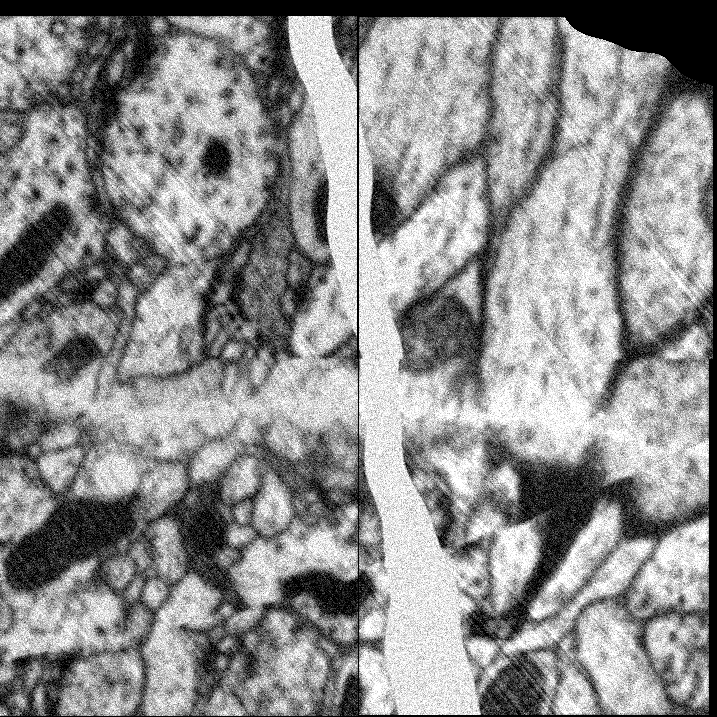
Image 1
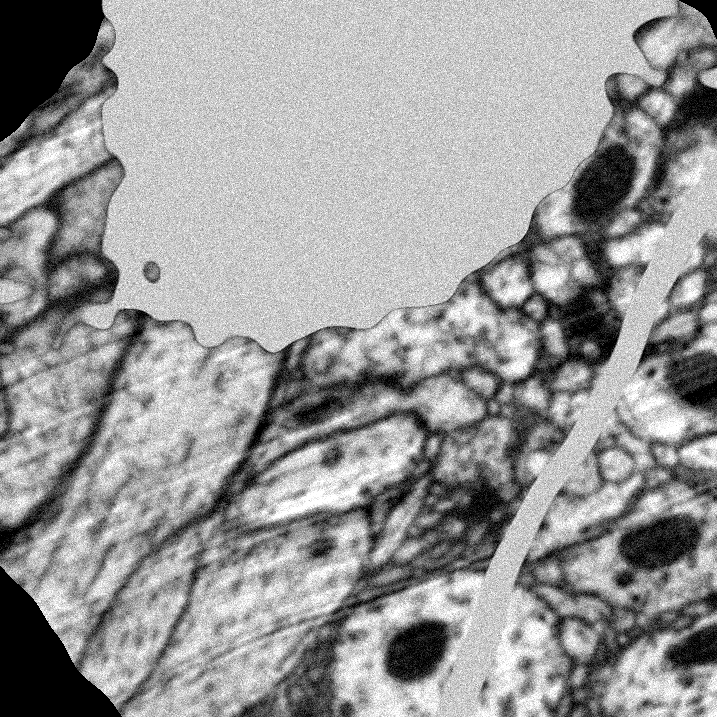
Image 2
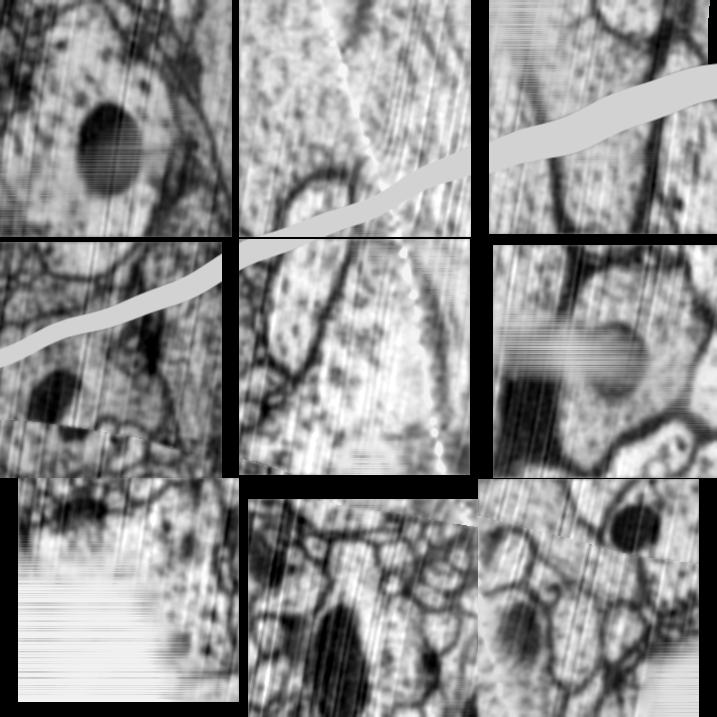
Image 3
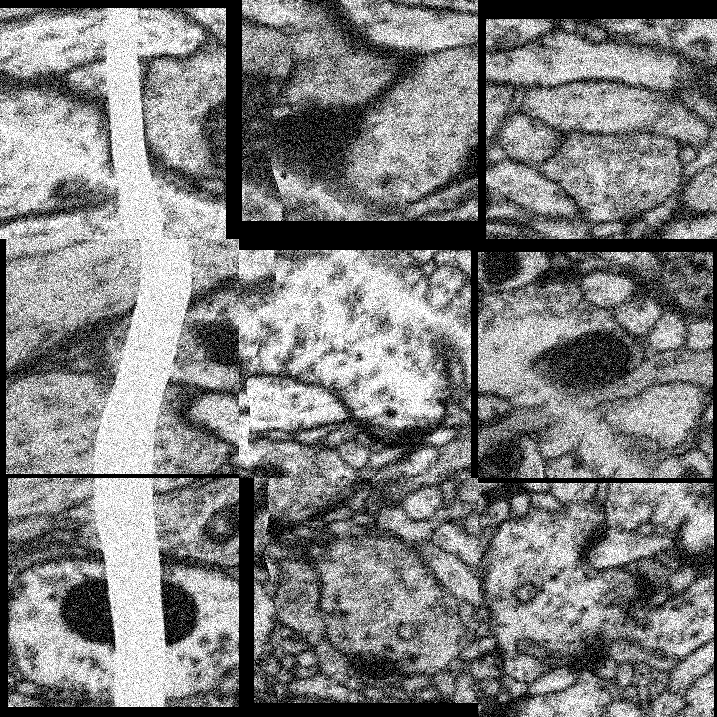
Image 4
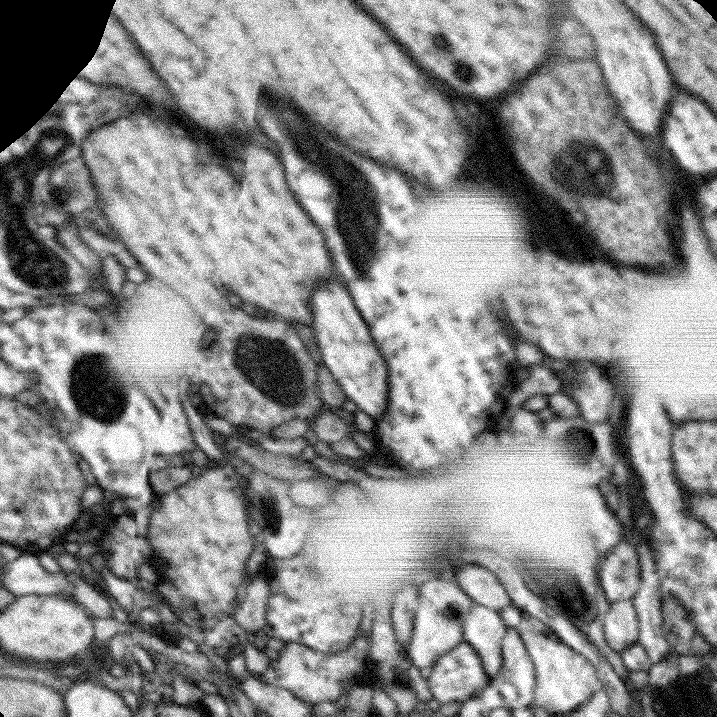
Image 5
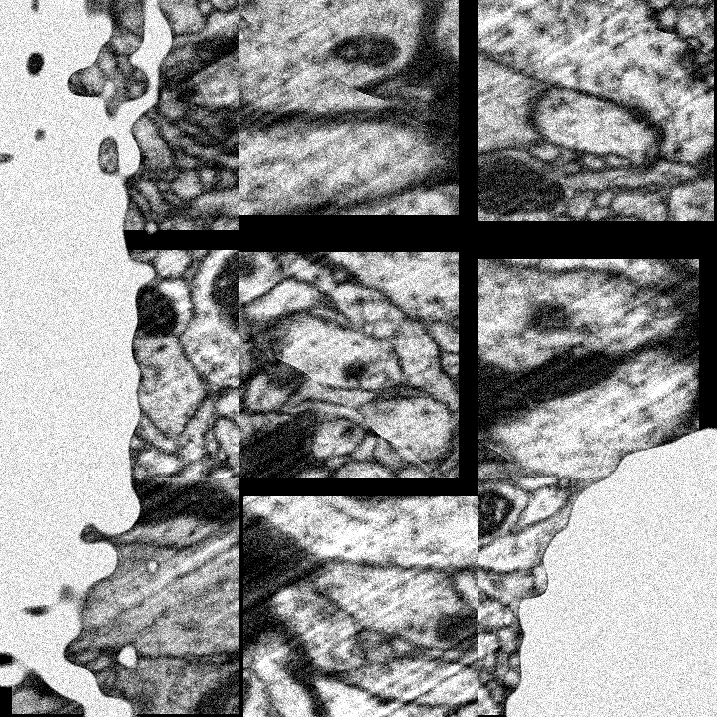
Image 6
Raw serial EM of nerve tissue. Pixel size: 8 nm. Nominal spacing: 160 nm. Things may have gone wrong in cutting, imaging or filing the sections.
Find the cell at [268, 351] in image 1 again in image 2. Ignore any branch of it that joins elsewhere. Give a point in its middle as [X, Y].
[412, 505]

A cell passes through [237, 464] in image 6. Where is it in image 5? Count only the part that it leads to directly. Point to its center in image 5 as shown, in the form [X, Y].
[227, 639]

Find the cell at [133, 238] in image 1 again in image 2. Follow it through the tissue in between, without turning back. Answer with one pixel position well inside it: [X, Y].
[578, 638]

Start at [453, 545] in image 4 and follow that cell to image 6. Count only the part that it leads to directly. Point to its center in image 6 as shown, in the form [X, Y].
[146, 305]

